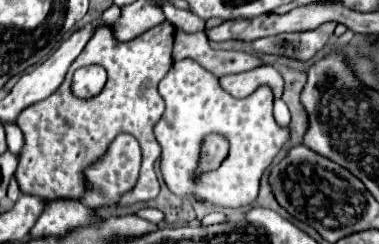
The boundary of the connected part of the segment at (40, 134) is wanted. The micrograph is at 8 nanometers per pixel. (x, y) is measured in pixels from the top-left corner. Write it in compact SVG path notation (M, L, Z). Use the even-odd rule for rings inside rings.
M164 21L158 27L152 27L148 33L140 35L132 43L116 43L116 39L112 39L110 27L96 29L94 37L88 41L84 51L70 65L64 83L50 97L28 105L16 119L16 125L24 133L24 147L20 151L20 165L16 171L16 181L18 181L20 191L24 195L42 197L44 201L82 197L86 191L86 181L82 175L84 167L88 167L94 161L94 155L104 155L104 149L108 149L108 143L112 143L112 139L116 135L130 133L136 137L136 141L142 147L142 169L140 169L140 179L138 179L136 187L128 195L124 195L120 205L154 199L160 191L160 185L158 185L158 179L154 173L154 163L160 157L160 145L156 143L152 127L156 125L156 119L160 119L160 115L164 113L164 99L160 99L158 83L172 67L172 45L174 45L174 25L170 21ZM84 65L102 65L108 73L108 81L106 81L102 93L96 95L94 99L86 99L86 101L76 99L70 91L70 81L72 81L74 71Z

